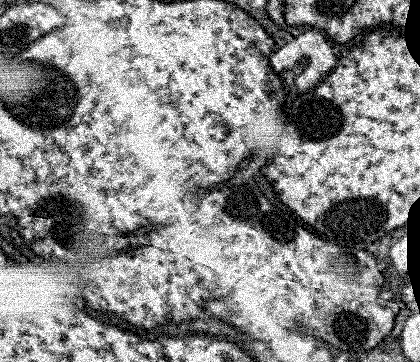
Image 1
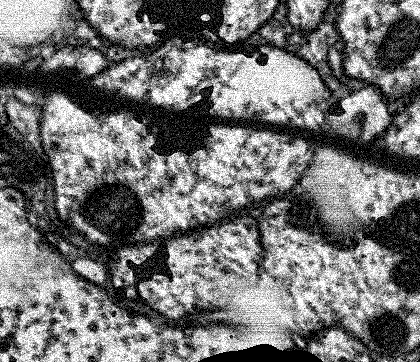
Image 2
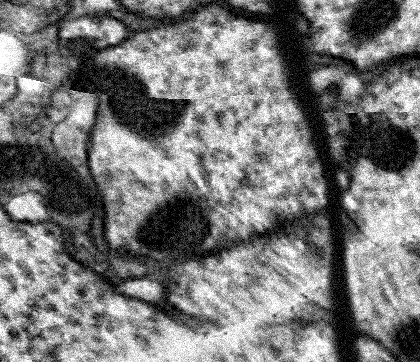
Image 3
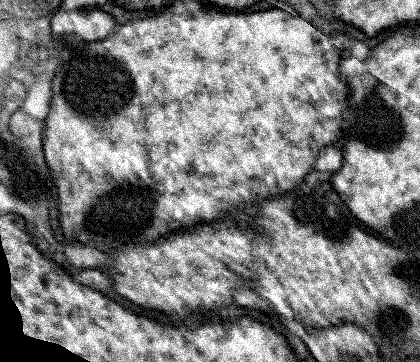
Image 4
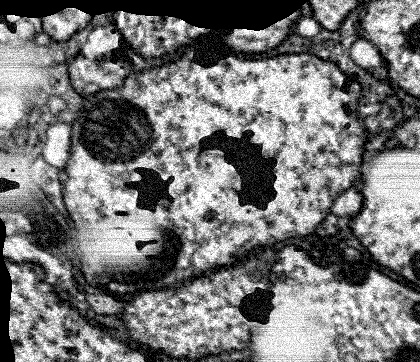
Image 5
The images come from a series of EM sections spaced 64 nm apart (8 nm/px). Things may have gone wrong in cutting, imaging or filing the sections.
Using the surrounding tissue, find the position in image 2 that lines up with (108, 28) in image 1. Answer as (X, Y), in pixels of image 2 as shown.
(169, 79)

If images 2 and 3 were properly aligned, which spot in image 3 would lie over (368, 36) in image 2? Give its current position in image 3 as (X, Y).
(334, 16)

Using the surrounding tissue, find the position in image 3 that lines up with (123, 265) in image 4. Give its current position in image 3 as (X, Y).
(178, 273)

